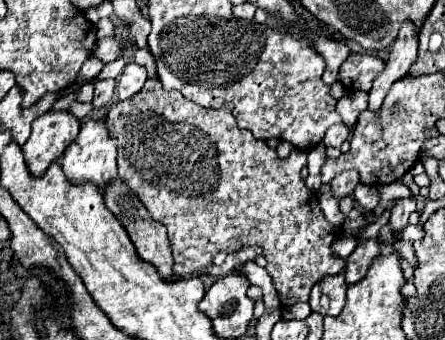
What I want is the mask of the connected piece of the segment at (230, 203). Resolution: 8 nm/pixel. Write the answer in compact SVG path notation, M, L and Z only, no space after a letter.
M147 79L145 87L131 99L127 101L117 101L109 113L107 113L107 127L109 127L109 135L115 137L119 141L119 175L121 179L137 193L137 197L141 199L141 203L147 207L147 211L151 213L151 217L159 223L163 223L167 227L167 235L169 235L169 241L171 241L171 249L173 249L173 273L177 277L191 277L195 273L201 273L205 271L207 267L211 267L211 259L215 257L215 253L219 251L225 251L225 253L231 253L231 251L239 251L244 247L259 246L263 247L263 257L267 259L267 271L273 279L273 285L277 289L277 295L281 299L281 305L283 307L289 307L289 305L295 305L299 301L307 301L309 299L309 291L313 287L315 281L319 281L321 277L325 275L335 275L343 269L343 259L335 257L331 253L331 243L333 239L339 235L339 231L323 217L321 209L319 209L319 199L317 199L317 193L309 191L303 183L303 179L299 177L299 171L303 165L307 165L307 153L305 151L291 151L289 157L285 159L279 159L275 149L267 147L265 141L259 141L253 137L251 131L241 131L237 127L237 121L231 113L227 113L225 109L205 109L201 105L195 105L191 101L187 101L183 95L179 95L179 91L165 91L159 83L159 79Z

